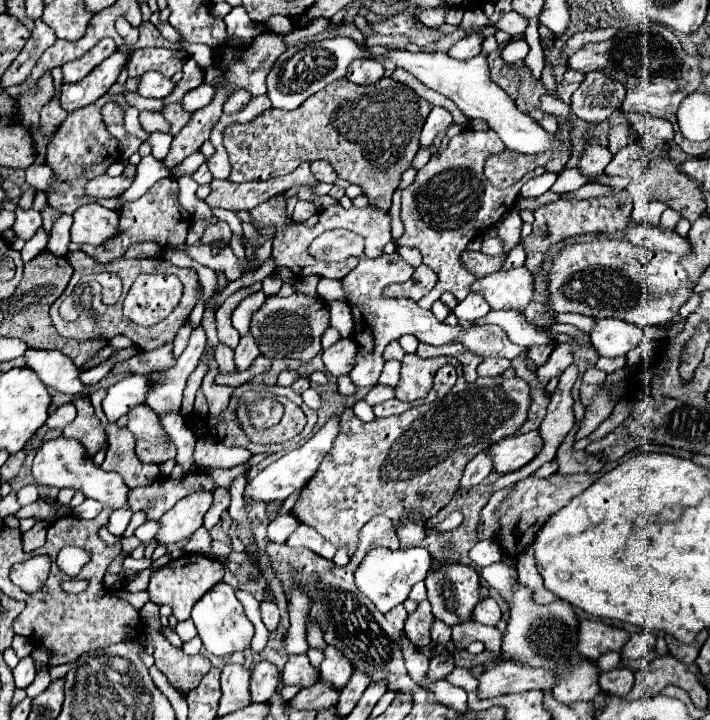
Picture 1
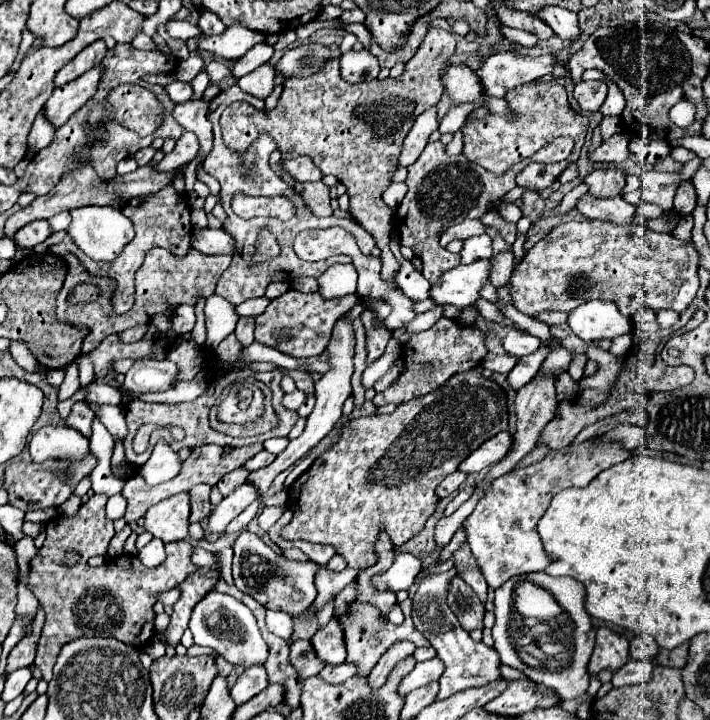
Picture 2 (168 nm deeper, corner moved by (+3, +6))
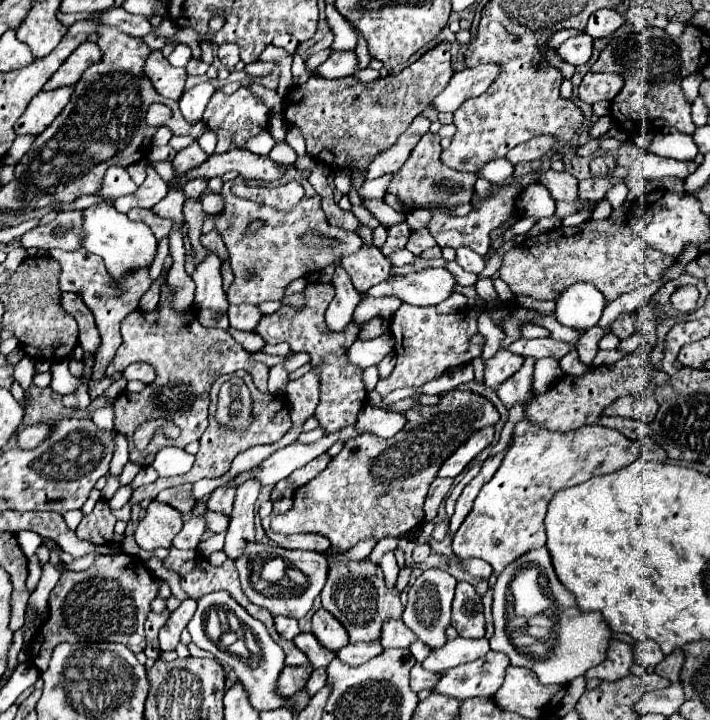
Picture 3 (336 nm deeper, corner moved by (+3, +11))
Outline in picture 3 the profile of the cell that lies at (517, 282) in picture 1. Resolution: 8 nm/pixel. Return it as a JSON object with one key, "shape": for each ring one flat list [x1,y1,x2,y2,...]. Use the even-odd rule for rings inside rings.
{"shape":[[424,269,410,271,406,275,386,279,370,288,366,295,370,297,396,297,408,305,438,305,452,295,456,287,454,277,446,269]]}

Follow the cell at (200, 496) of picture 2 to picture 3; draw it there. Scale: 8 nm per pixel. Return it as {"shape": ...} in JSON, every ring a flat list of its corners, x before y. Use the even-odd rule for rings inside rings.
{"shape":[[186,483,186,485,178,485,178,487,164,489,156,499,158,499,160,503,172,505,172,507,178,509,180,513,190,513,190,511,192,511,192,505,194,505,192,485]]}

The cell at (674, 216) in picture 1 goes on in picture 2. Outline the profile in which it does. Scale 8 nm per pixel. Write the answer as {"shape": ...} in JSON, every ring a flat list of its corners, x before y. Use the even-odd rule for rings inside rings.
{"shape":[[641,201,636,208,638,208,638,215,647,220,659,218,664,213,659,206,644,201]]}

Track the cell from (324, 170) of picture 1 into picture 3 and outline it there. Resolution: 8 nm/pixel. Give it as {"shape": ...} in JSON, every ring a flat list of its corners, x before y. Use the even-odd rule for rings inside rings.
{"shape":[[232,149,226,151,222,155,210,155,210,159,206,163,200,165,200,169,192,169,186,175,190,175,192,179,196,177,216,177,216,175,224,175,228,171,238,171,242,177,246,179,264,179,264,181,274,181,282,175,282,171,278,169,278,165,274,161,270,161,268,157,262,155,254,155,250,151,244,149]]}

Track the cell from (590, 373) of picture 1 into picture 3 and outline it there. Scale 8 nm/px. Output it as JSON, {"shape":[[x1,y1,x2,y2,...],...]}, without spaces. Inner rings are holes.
{"shape":[[614,349,614,351,598,351,596,359,594,359,594,365,610,365,610,363,616,363,620,361,622,357,626,357,628,353,620,351,620,349]]}

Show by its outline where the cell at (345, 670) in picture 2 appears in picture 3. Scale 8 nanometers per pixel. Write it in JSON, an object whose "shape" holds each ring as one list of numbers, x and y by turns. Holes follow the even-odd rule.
{"shape":[[372,641,372,643,348,643,346,647,342,647,338,651,338,659,344,661,346,665,362,665,368,659,376,657,378,653,382,653,382,645,380,641]]}

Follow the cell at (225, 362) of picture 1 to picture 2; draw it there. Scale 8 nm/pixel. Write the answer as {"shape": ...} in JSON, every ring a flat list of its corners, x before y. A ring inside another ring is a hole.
{"shape":[[218,294,206,298,206,330,208,330,208,340,206,348,216,350,216,346,230,334,234,332,234,326,238,322,238,314,234,312,234,306,220,298]]}

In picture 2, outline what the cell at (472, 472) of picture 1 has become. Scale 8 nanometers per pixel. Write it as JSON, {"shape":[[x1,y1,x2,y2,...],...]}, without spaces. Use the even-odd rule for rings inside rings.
{"shape":[[462,470,452,472,452,474,450,474,450,476,446,476,446,478,444,478,444,482,438,486,436,494,438,494,440,498,450,496,452,492,456,492,456,490,458,490,458,486,460,486,466,478,468,478,468,474,466,474,466,472,462,472]]}

